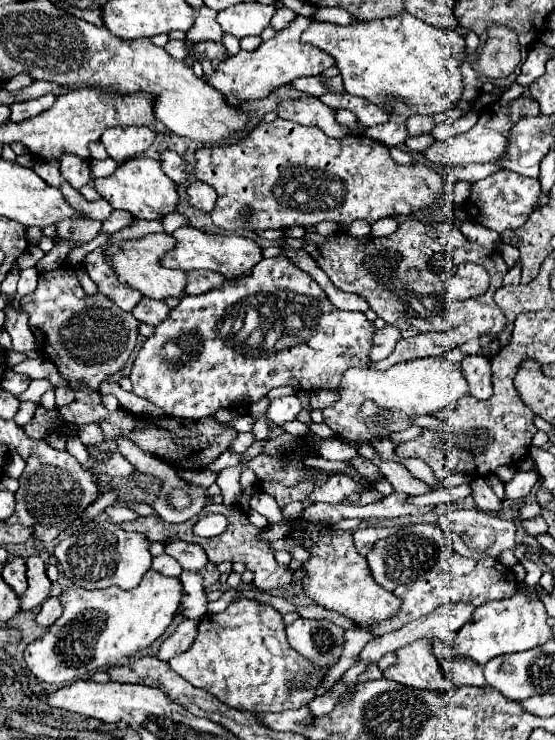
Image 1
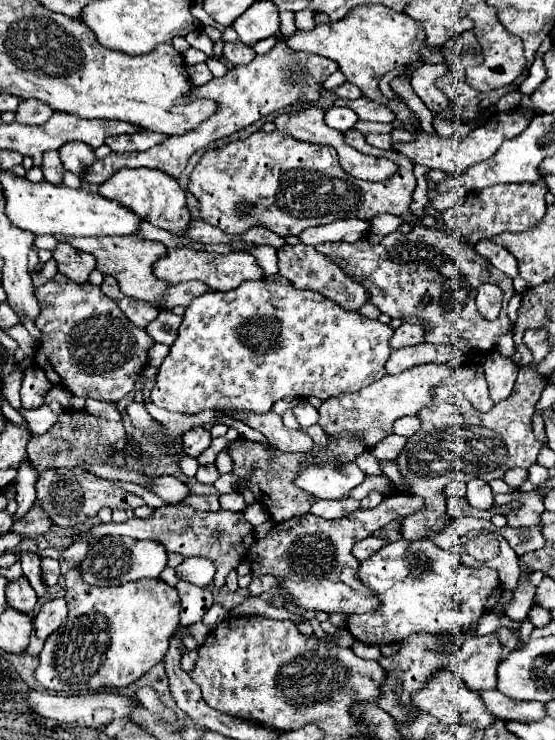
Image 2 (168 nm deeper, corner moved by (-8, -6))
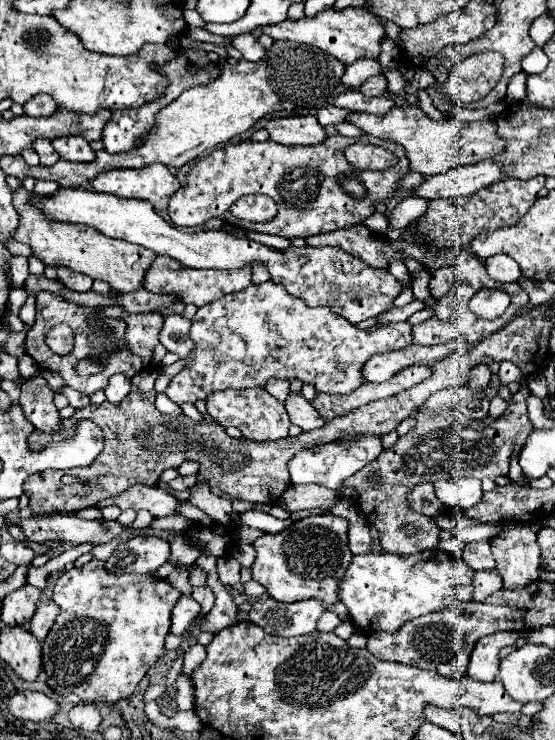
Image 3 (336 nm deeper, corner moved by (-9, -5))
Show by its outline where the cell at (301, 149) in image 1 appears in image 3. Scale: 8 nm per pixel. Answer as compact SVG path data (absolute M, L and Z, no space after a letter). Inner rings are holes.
M371 135L363 137L327 137L319 145L281 145L273 139L269 141L251 141L241 139L227 143L219 149L213 149L197 163L191 165L187 175L187 187L179 189L169 201L169 217L179 227L199 227L209 219L217 217L237 229L259 231L281 235L287 239L293 237L311 237L319 233L329 233L349 225L363 223L369 215L375 213L377 203L387 203L399 189L401 179L409 173L409 159L405 159L405 149L397 143L387 143L383 139L373 139ZM353 143L371 143L381 145L397 155L399 163L387 171L359 171L353 169L345 157L343 149ZM261 193L271 197L277 203L275 219L267 223L247 223L235 219L229 213L229 207L243 195Z

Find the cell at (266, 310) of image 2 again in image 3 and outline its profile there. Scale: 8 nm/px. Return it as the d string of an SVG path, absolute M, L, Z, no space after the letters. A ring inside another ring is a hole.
M265 281L199 307L191 339L195 347L187 365L165 391L177 405L197 403L213 391L265 387L271 377L299 379L303 385L311 383L319 393L351 393L365 383L361 367L371 355L383 355L411 343L411 325L407 321L385 323L365 331L333 315L329 307L309 307L289 295L285 287Z

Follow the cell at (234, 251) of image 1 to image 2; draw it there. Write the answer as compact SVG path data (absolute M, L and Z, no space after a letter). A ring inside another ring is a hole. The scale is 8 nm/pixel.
M170 248L168 254L154 264L154 274L156 274L156 278L164 280L166 284L198 280L198 282L204 282L210 290L216 290L216 292L228 292L228 290L238 288L246 280L264 278L264 272L256 264L254 256L250 256L246 252L232 252L232 254L222 256L222 254L200 252L200 250L190 250L190 248Z

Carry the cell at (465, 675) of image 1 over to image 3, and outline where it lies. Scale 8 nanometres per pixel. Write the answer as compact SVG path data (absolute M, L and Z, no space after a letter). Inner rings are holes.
M501 631L487 637L481 637L473 647L473 655L467 665L467 677L473 681L495 681L499 673L499 651L507 645L513 645L519 639L517 631Z

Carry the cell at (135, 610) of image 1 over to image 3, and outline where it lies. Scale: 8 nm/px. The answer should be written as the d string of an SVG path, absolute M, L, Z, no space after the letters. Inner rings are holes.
M97 559L61 573L53 589L53 601L61 607L61 615L43 641L43 669L47 673L47 685L63 697L77 695L85 703L115 703L129 697L147 671L167 655L165 637L171 627L171 611L179 597L181 593L171 587L167 579L151 575L113 577L105 571L103 561Z

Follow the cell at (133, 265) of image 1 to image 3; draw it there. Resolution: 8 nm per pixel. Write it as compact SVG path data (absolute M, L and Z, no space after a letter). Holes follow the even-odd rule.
M23 187L13 193L13 205L19 213L19 229L13 233L15 241L29 243L33 249L33 255L37 255L45 265L65 265L71 267L73 271L85 273L93 279L107 281L111 289L119 293L129 293L137 291L145 283L145 271L157 257L155 251L143 249L139 245L111 239L101 235L93 227L85 225L71 225L71 223L55 223L47 219L41 211L37 211L33 205L29 205L29 199L33 195L25 191Z

